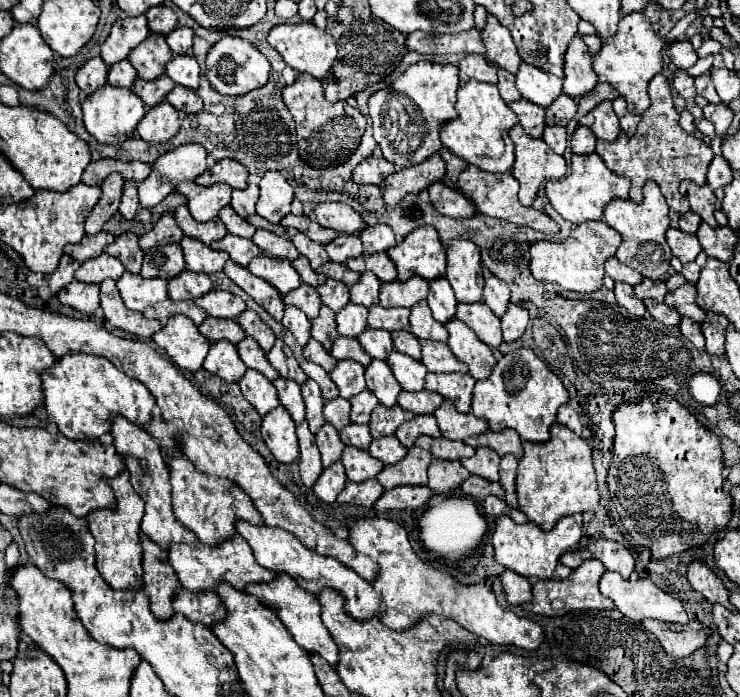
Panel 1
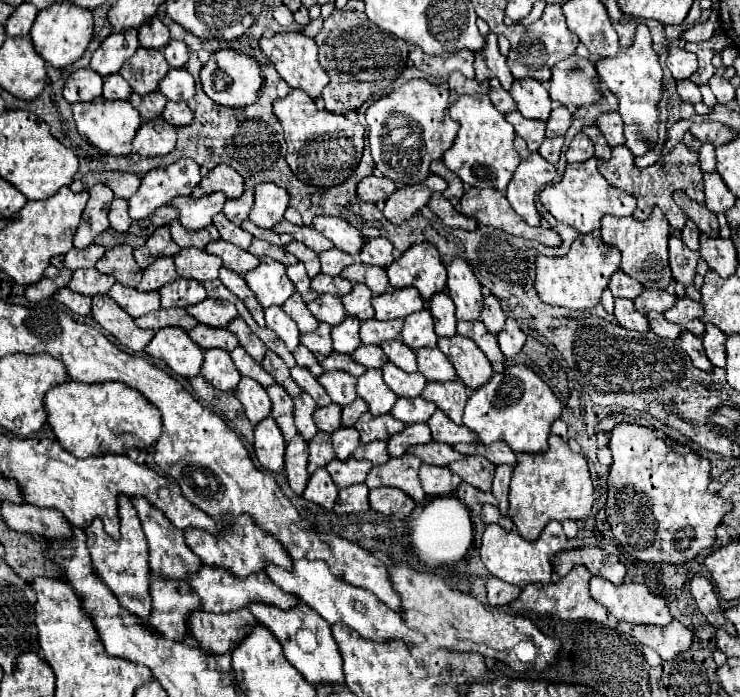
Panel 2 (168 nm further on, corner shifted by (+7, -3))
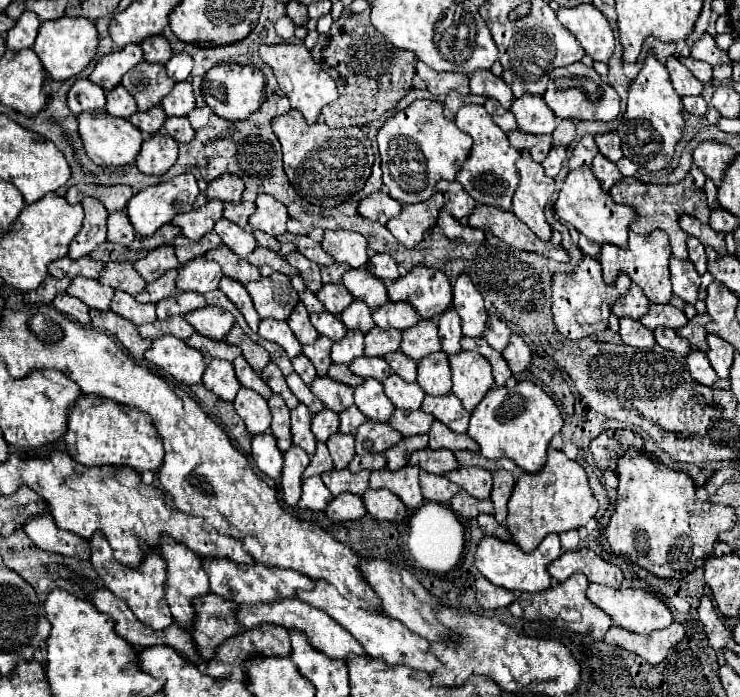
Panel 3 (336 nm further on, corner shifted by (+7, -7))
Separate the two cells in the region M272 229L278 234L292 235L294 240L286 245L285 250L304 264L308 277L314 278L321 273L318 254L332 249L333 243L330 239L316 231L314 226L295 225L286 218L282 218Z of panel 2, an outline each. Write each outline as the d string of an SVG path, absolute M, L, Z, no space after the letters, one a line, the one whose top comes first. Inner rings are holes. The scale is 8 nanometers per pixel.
M282 218L272 229L278 234L287 233L292 235L295 241L301 241L317 254L328 251L333 247L332 241L316 231L314 226L295 225L291 221L287 221L286 218Z
M291 241L286 245L285 250L298 259L298 262L304 264L308 277L314 278L314 276L321 273L321 263L318 254L309 249L304 243L301 243L301 241Z

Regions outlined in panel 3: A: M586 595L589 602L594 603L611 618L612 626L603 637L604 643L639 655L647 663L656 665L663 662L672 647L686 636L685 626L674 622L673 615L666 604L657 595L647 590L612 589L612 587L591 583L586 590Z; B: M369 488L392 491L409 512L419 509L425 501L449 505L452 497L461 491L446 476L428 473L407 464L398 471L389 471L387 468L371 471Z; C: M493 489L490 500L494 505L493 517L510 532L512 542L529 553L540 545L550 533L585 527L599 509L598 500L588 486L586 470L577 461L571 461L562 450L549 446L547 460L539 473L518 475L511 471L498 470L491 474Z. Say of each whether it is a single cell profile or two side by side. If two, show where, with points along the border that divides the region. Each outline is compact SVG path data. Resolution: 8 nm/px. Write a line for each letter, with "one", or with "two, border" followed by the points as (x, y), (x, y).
A: two, border (673, 622), (664, 628), (646, 633), (632, 632), (617, 625), (612, 626)
B: two, border (421, 470), (418, 473), (418, 481), (425, 500)
C: two, border (516, 475), (511, 495), (506, 504), (505, 524)

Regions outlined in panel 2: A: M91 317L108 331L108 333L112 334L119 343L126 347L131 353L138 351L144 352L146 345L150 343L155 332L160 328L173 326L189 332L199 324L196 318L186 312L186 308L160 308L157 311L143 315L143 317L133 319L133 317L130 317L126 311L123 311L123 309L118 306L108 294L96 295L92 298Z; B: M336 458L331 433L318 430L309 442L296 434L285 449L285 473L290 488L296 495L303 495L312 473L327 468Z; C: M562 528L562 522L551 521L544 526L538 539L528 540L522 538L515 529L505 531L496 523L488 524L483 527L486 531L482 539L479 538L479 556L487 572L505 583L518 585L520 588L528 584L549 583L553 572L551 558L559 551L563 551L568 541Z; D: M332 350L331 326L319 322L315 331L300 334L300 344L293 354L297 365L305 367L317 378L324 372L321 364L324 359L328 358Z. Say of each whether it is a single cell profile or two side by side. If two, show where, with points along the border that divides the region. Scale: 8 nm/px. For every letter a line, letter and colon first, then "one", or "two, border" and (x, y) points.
A: two, border (135, 319), (134, 321), (137, 326), (150, 328), (154, 332)
B: two, border (308, 442), (307, 470), (310, 474)
C: one
D: two, border (300, 344), (303, 344), (320, 364)

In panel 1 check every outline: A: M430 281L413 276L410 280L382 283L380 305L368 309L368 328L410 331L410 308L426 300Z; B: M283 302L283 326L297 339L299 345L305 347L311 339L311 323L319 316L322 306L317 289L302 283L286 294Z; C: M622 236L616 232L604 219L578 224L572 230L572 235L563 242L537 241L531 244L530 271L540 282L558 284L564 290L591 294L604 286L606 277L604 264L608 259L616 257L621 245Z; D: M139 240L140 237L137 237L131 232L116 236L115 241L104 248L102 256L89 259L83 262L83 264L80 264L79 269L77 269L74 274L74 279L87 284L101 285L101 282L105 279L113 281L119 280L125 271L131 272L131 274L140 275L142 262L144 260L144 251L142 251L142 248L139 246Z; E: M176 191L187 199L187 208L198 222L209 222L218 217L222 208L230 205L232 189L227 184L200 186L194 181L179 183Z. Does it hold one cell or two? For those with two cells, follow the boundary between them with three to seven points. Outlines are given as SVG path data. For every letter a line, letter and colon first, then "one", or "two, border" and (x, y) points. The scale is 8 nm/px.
A: two, border (380, 305), (384, 307), (401, 306), (409, 309)
B: two, border (284, 304), (295, 305), (311, 321)
C: one
D: two, border (104, 253), (115, 257), (125, 270)
E: one

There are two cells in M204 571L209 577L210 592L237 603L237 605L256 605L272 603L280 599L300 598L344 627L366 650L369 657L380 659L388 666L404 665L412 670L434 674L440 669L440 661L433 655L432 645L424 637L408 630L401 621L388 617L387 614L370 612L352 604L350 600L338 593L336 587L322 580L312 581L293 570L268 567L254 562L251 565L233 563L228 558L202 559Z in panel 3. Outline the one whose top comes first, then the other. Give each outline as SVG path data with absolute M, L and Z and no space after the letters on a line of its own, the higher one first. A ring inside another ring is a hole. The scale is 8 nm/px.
M228 558L202 559L204 571L209 577L210 592L237 603L237 605L256 605L272 603L280 599L295 599L297 591L312 591L315 581L293 570L268 567L254 562L251 565L233 563Z
M318 580L312 591L297 591L297 598L300 598L303 603L308 603L327 613L333 621L344 627L345 631L349 631L349 634L352 634L353 638L360 642L361 647L373 659L380 659L388 666L404 665L411 667L412 670L424 671L429 674L434 674L441 667L441 663L433 655L432 645L427 639L414 634L401 621L392 619L387 614L370 612L352 604L350 600L340 595L336 587L330 583Z

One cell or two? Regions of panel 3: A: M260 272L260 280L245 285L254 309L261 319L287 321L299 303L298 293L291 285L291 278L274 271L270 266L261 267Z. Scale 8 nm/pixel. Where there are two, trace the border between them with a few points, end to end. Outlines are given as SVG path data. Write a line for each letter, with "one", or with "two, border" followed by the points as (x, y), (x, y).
A: one

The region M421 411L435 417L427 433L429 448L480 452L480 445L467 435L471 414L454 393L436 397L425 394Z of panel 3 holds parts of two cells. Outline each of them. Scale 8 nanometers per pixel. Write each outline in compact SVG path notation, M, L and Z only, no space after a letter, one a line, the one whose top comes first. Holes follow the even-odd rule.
M452 392L436 397L425 394L421 411L433 415L435 420L444 423L454 433L467 433L471 414Z
M435 420L428 431L429 448L432 450L449 449L449 451L467 450L480 452L480 445L467 433L454 433L440 421Z

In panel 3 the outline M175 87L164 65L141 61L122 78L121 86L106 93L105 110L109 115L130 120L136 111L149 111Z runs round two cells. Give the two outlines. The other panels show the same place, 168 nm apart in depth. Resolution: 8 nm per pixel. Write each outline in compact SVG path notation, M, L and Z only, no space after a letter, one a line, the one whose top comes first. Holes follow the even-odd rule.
M141 61L122 78L121 86L134 97L139 111L149 111L162 104L162 99L175 87L164 65Z
M118 86L115 90L107 92L106 100L105 110L113 117L130 120L130 117L139 111L134 97L128 93L124 86Z

